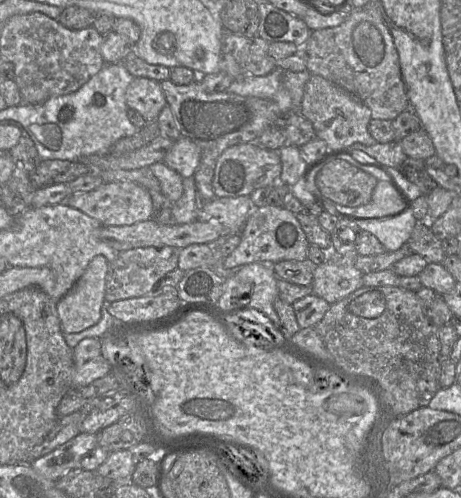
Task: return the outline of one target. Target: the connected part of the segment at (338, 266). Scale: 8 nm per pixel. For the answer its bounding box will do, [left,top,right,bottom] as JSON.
[313,254,363,303]

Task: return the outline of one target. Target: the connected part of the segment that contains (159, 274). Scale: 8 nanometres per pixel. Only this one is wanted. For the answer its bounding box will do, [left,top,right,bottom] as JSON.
[105,246,180,300]

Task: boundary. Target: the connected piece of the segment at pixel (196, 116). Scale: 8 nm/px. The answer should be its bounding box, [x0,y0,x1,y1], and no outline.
[159,79,285,205]

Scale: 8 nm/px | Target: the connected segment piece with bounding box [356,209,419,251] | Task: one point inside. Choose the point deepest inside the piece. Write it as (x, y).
(393, 232)

